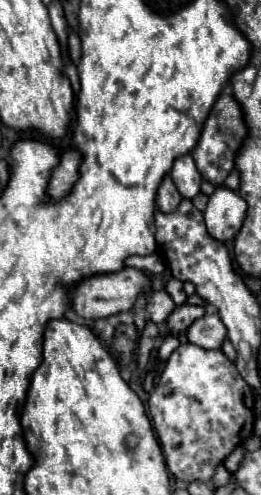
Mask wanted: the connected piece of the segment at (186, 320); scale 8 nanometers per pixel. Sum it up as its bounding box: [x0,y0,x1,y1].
[167,303,207,335]

